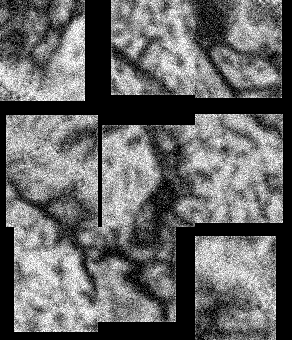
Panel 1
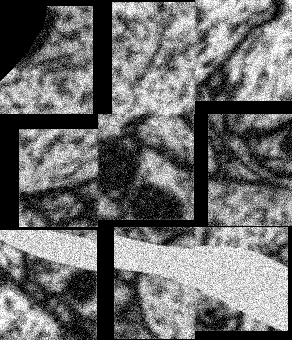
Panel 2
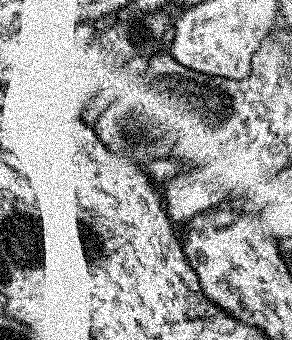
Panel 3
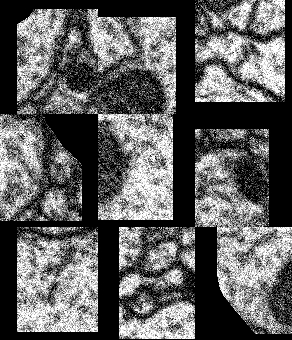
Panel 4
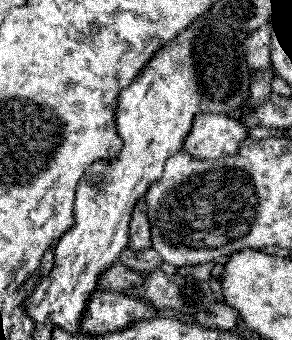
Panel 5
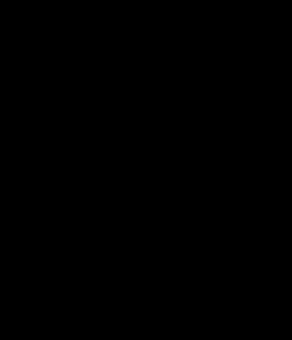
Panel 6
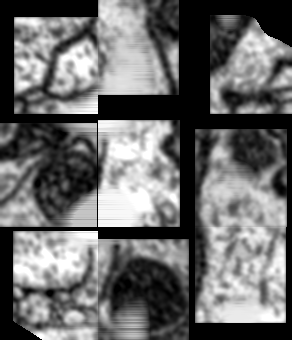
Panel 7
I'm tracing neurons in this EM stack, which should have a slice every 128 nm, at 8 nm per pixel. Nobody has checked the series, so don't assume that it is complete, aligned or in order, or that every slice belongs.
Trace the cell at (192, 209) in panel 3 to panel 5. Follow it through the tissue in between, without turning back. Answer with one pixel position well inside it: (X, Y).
(214, 136)

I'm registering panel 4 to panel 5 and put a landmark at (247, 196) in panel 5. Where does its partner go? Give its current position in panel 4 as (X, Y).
(156, 87)

